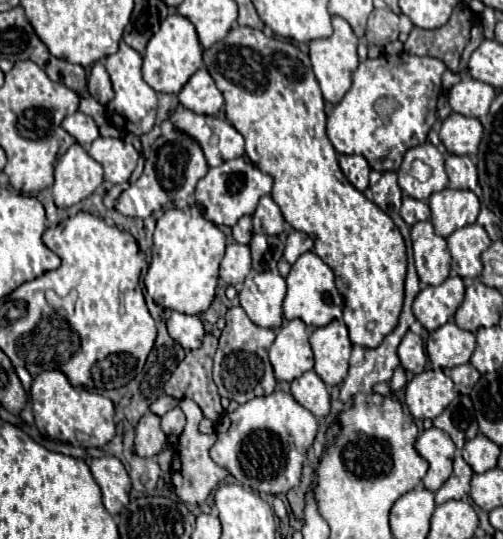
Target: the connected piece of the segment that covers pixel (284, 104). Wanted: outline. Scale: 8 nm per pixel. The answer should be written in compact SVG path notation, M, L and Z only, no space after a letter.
M235 26L227 38L205 50L205 66L225 98L227 120L243 134L245 154L265 174L271 174L275 184L271 198L283 212L283 218L295 228L309 234L315 242L315 254L335 272L337 290L345 300L343 318L349 328L349 338L355 346L373 348L399 324L405 298L407 254L405 240L395 222L363 192L351 186L343 176L337 160L337 150L325 132L325 100L321 96L311 60L295 44L279 38L267 38L261 30Z

